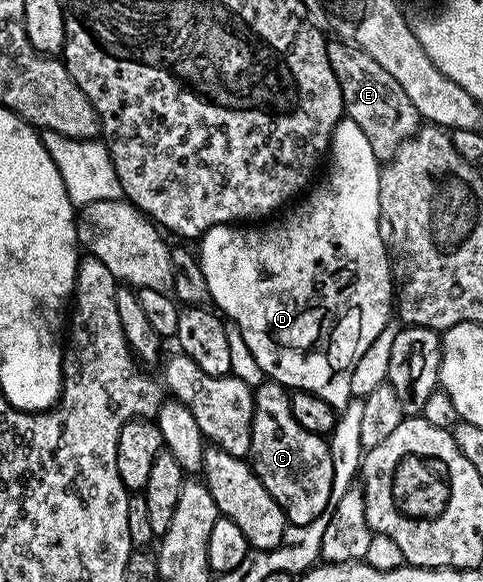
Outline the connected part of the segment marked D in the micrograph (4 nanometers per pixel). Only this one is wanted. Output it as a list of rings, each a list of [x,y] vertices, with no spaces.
[[[345,115],[337,123],[337,127],[331,136],[329,164],[326,166],[326,169],[327,178],[323,182],[320,180],[298,202],[300,205],[296,209],[288,208],[282,214],[284,217],[276,225],[267,225],[264,229],[251,229],[255,227],[248,227],[243,223],[209,227],[209,231],[205,231],[203,236],[198,238],[197,245],[199,245],[199,250],[197,249],[197,256],[201,271],[205,275],[205,283],[209,287],[209,295],[211,296],[214,308],[226,320],[235,321],[237,327],[241,329],[245,345],[252,353],[253,359],[257,361],[257,365],[263,374],[288,390],[304,389],[305,391],[309,391],[321,399],[325,399],[325,403],[332,405],[336,411],[342,411],[352,398],[353,367],[357,367],[361,355],[365,355],[365,351],[369,351],[373,339],[377,339],[377,335],[381,335],[381,331],[385,331],[385,327],[392,324],[393,274],[391,271],[388,242],[383,241],[381,235],[378,234],[378,223],[381,216],[379,212],[379,174],[381,172],[381,163],[377,159],[377,155],[373,155],[373,146],[370,145],[369,139],[365,139],[365,131],[361,131],[361,127],[357,127],[357,123],[353,123],[353,119],[349,119]]]

